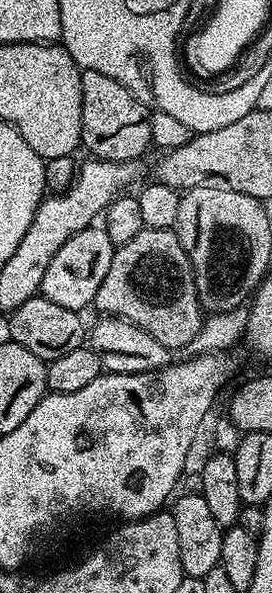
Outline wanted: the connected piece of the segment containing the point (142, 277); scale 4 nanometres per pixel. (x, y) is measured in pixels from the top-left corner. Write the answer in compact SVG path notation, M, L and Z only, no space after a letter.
M146 227L139 237L120 244L111 257L111 269L99 285L96 310L109 317L126 319L139 329L151 333L159 345L170 349L184 349L199 333L203 322L201 302L195 289L193 266L177 240L176 230Z

